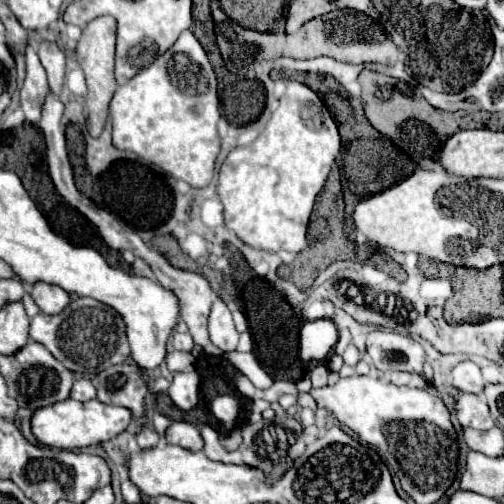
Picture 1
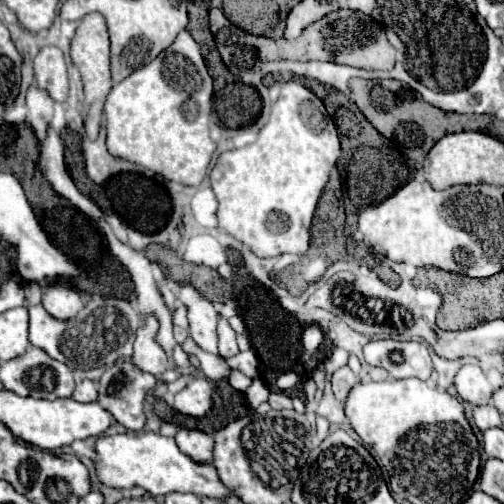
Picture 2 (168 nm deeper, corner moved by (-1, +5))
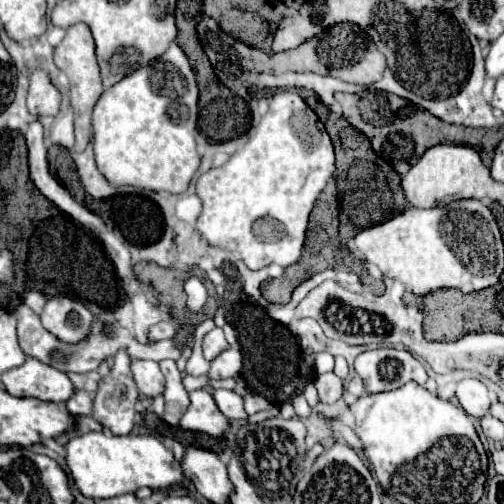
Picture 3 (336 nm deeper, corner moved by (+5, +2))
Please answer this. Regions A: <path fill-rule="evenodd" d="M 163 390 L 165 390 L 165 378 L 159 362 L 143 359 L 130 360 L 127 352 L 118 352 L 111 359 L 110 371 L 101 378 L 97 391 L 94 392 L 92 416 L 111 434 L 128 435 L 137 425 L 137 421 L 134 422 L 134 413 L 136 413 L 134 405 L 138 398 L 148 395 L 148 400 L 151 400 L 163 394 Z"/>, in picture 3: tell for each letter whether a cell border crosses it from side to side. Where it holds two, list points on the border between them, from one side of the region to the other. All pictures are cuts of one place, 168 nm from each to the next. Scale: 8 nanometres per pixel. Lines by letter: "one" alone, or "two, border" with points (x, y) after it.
A: two, border (131, 360), (130, 372), (141, 395)

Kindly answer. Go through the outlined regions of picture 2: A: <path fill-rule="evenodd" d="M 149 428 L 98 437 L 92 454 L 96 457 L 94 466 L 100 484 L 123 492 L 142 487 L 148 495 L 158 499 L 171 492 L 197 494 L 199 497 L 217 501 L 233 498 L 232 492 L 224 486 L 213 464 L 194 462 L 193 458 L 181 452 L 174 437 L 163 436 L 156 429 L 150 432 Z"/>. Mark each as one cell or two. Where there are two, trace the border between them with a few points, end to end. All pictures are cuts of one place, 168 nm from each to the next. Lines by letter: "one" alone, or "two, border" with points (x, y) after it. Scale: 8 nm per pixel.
A: one

